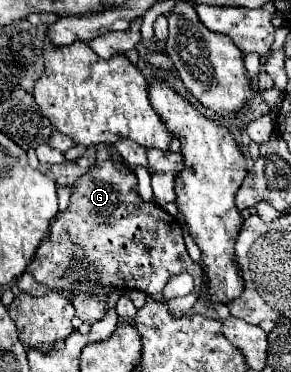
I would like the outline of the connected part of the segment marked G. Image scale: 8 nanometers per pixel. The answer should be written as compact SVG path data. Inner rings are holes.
M98 145L94 167L72 185L68 209L56 217L56 221L50 227L50 239L46 239L38 247L32 263L26 267L26 271L32 273L40 285L56 289L56 291L70 291L72 293L70 303L76 309L76 317L80 317L84 323L92 325L104 317L104 313L108 311L106 295L112 289L144 291L154 301L166 303L170 315L174 315L174 317L184 317L196 303L198 293L202 289L204 271L198 263L194 263L190 259L178 221L172 215L168 215L160 205L144 203L138 195L136 183L138 183L138 179L136 179L134 171L120 159L120 155L114 149L108 149L108 145ZM180 273L190 273L194 277L192 293L188 293L186 297L164 299L162 291L164 291L168 279L174 275L180 275Z

